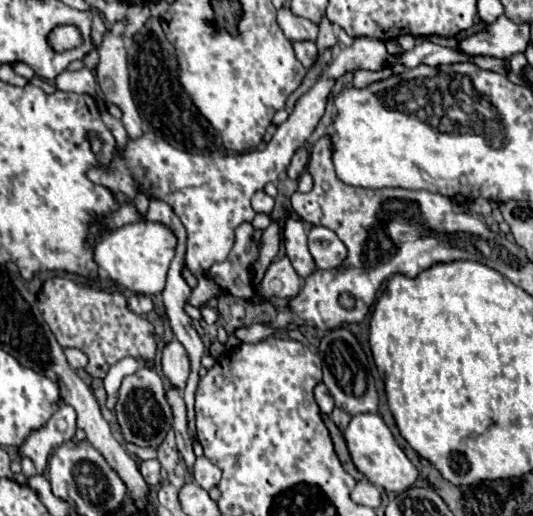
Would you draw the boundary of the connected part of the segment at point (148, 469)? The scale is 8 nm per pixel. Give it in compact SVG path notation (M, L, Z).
M150 459L150 461L142 461L140 463L140 473L144 477L144 481L152 487L156 487L160 483L160 461L158 459Z

